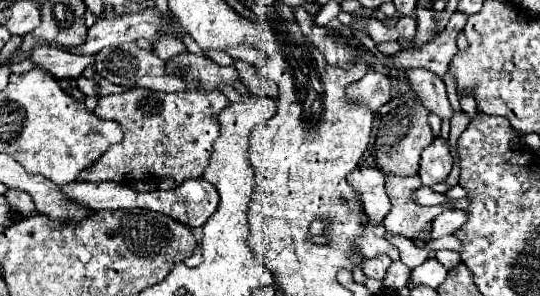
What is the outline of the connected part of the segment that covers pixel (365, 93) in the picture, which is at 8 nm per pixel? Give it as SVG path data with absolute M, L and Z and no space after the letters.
M369 71L363 79L347 87L347 97L351 101L361 101L371 111L377 111L391 99L391 81L387 75Z

